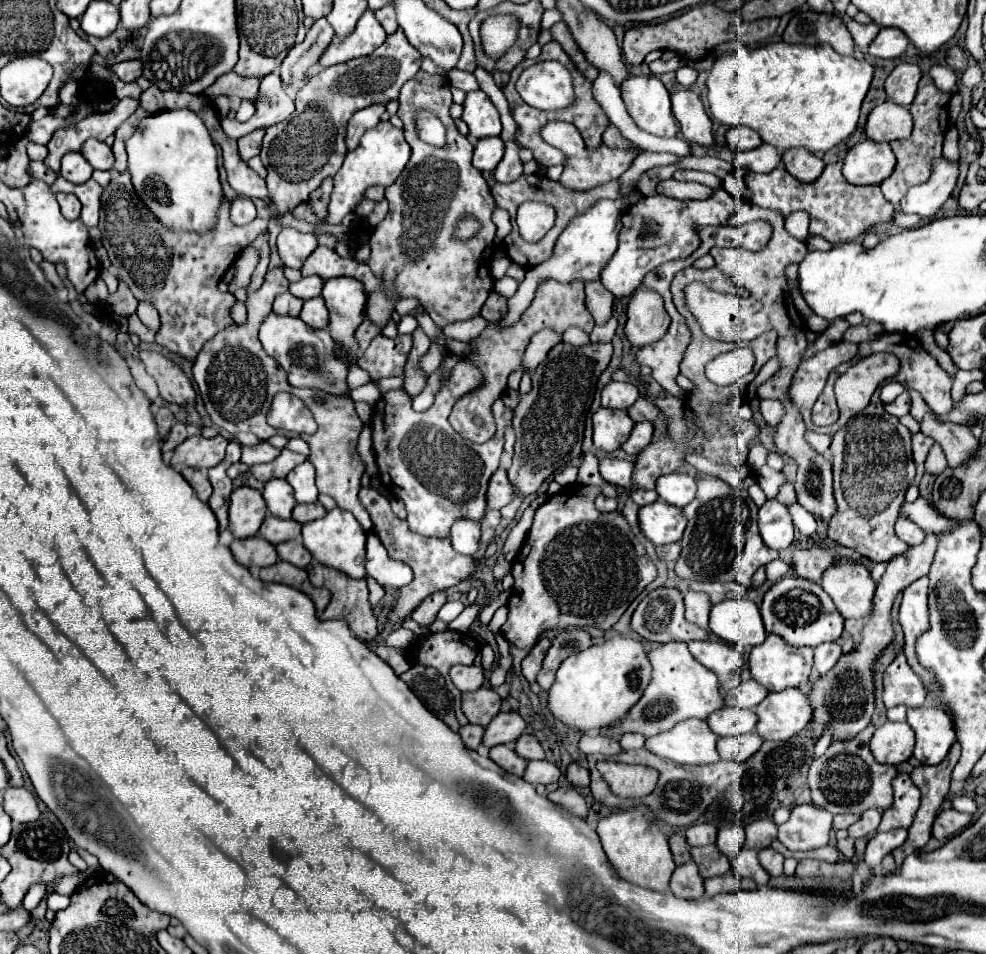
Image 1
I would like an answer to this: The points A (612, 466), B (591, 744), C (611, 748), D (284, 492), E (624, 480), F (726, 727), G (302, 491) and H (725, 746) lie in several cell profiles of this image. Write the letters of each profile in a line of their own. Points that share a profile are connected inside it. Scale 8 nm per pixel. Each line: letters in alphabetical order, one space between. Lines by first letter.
A E
B C
D
F
G
H

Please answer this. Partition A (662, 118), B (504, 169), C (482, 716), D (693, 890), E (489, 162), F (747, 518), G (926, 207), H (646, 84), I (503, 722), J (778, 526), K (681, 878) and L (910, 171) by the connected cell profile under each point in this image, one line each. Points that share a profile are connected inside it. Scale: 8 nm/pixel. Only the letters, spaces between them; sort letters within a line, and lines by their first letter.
A H
B
C
D K
E
F
G
I
J
L

